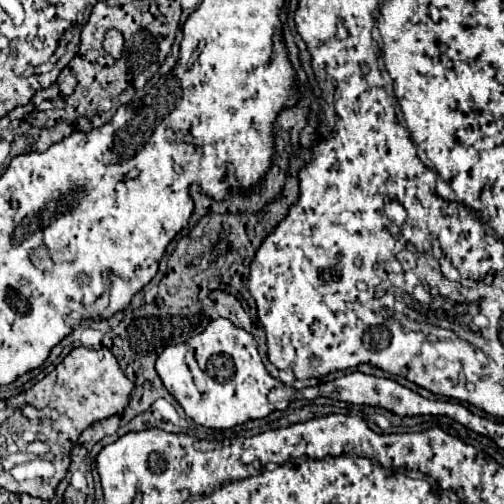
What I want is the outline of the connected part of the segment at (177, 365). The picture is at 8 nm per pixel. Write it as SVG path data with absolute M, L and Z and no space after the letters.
M214 319L206 325L206 329L192 339L166 347L162 355L156 359L156 373L162 379L168 393L182 405L184 413L192 417L198 425L210 427L210 429L230 429L234 425L246 423L250 419L262 419L270 415L274 409L286 409L288 401L268 403L268 393L276 387L280 387L280 381L276 381L264 367L254 337L244 331L242 327L236 327L230 319Z

